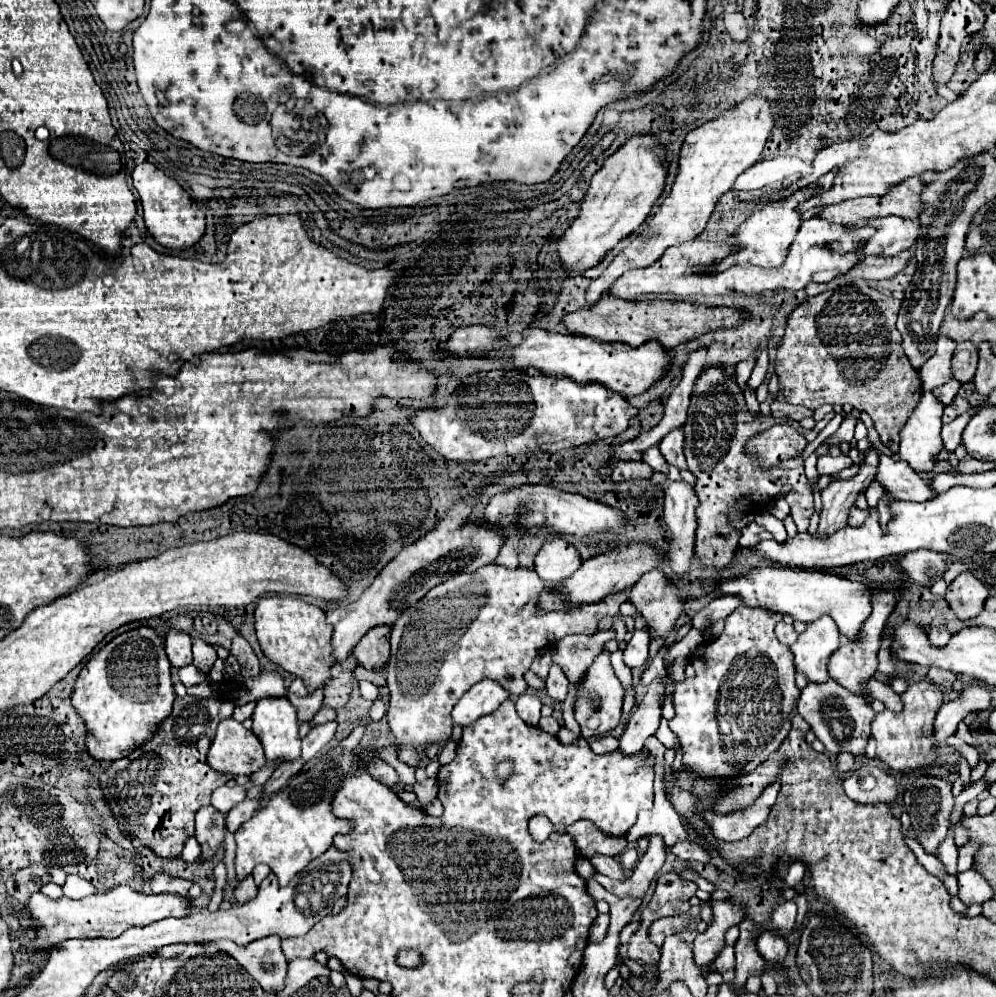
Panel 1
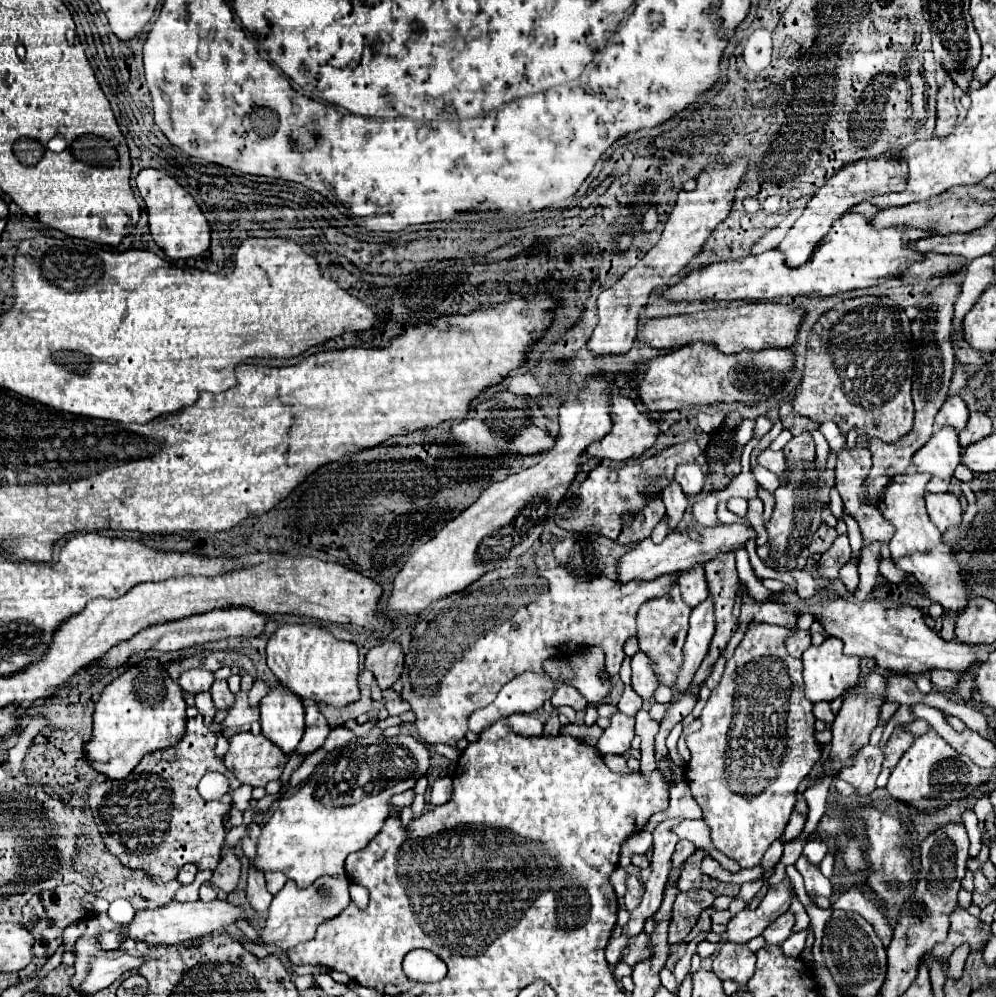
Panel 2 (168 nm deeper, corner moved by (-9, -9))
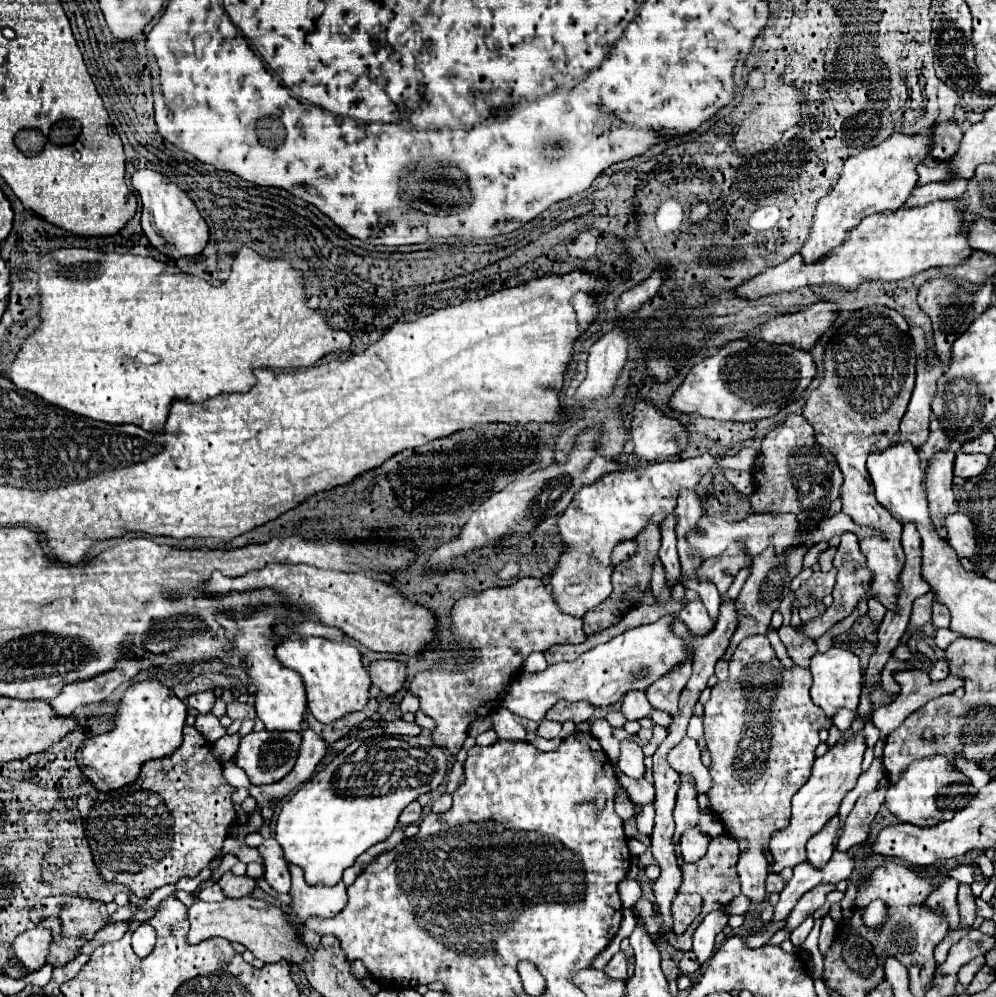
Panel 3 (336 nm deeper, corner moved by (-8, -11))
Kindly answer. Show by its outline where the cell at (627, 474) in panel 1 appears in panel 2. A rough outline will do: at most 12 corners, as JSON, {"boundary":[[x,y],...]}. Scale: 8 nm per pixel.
{"boundary":[[664,503],[646,507],[624,521],[616,543],[634,545],[650,537],[664,517]]}

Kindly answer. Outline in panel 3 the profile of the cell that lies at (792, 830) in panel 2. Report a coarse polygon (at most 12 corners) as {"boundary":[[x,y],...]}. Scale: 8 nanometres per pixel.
{"boundary":[[857,731],[815,759],[793,795],[789,827],[773,835],[773,873],[805,861],[861,775]]}

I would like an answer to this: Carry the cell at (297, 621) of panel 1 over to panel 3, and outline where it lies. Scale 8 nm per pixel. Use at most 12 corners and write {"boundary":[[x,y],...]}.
{"boundary":[[281,639],[321,723],[361,711],[371,679],[351,643]]}

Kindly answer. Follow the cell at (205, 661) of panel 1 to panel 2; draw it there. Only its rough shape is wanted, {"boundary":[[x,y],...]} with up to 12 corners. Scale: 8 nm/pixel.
{"boundary":[[214,681],[210,695],[216,709],[230,711],[234,693],[226,681]]}

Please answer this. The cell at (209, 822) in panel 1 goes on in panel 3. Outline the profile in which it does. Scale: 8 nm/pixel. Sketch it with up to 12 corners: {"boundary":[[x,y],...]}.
{"boundary":[[227,871],[217,885],[227,897],[245,897],[253,891],[251,877]]}

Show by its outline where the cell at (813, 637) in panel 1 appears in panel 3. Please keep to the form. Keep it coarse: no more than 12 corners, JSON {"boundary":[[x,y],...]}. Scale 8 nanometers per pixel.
{"boundary":[[841,647],[811,657],[811,699],[825,715],[859,705],[859,657]]}

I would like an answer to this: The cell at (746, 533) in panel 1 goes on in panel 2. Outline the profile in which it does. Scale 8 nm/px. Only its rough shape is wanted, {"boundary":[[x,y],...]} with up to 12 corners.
{"boundary":[[806,569],[796,571],[796,593],[810,599],[816,593],[814,577]]}

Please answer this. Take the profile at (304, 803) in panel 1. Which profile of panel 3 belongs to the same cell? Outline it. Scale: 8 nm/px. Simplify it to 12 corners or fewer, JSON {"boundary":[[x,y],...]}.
{"boundary":[[425,733],[353,741],[283,803],[275,839],[337,885],[439,787]]}

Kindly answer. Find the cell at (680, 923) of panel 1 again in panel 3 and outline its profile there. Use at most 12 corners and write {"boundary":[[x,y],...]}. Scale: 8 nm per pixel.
{"boundary":[[615,953],[605,973],[613,979],[627,975],[627,955]]}

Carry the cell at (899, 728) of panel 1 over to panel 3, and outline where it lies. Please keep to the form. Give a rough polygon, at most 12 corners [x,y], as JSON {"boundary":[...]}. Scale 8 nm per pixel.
{"boundary":[[945,755],[915,759],[887,791],[901,821],[929,827],[977,795]]}

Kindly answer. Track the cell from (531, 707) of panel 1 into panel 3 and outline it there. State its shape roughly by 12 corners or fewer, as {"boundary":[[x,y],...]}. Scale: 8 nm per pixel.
{"boundary":[[509,709],[491,715],[493,731],[503,739],[527,739],[527,729]]}

